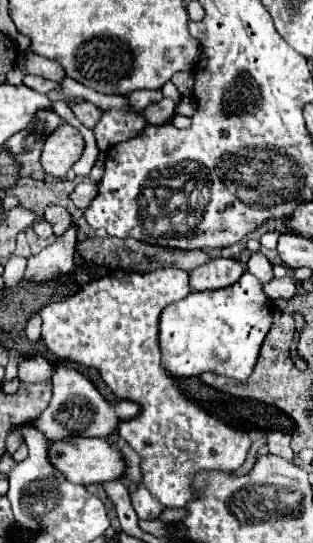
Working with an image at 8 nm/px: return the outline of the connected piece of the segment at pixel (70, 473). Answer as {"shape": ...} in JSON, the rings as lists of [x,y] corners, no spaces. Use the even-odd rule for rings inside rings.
{"shape":[[[67,438],[61,442],[53,442],[51,444],[51,462],[55,464],[55,468],[59,468],[59,472],[75,482],[75,484],[103,484],[109,480],[119,480],[125,474],[125,458],[123,454],[109,444],[109,440],[105,438]]]}

